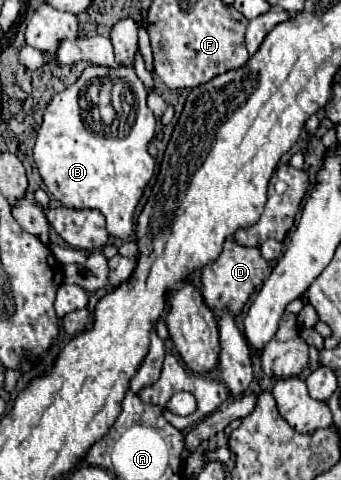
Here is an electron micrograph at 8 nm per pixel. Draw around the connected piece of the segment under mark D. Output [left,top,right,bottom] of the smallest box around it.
[202,239,270,315]

